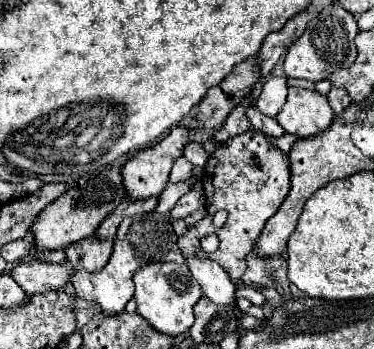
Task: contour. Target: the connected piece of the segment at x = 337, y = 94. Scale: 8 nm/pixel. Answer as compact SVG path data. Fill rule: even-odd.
M331 87L331 91L329 91L327 99L329 99L329 105L333 107L335 115L341 115L341 113L343 113L343 109L347 109L347 107L351 105L351 97L347 95L347 91L337 89L337 87Z

